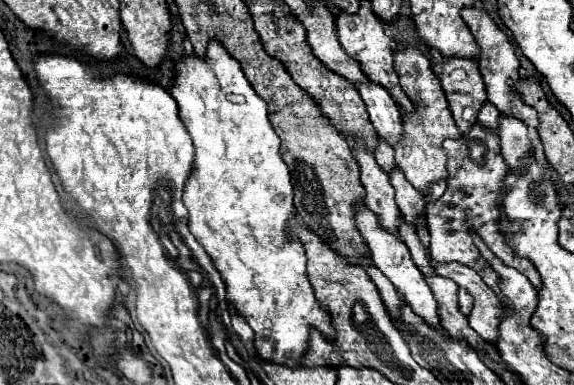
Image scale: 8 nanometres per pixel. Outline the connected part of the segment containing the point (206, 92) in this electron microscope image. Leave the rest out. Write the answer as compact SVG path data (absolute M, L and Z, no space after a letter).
M211 41L209 43L209 49L207 49L207 59L201 59L201 57L195 57L195 59L183 59L183 63L177 65L177 79L175 83L171 85L171 95L175 97L177 101L177 107L179 107L179 117L183 121L183 125L187 127L191 139L193 139L193 145L195 145L195 169L191 173L191 177L187 179L187 187L185 187L185 195L183 195L183 203L189 211L189 231L193 233L193 237L201 243L201 247L205 249L205 253L209 255L209 259L213 261L215 269L219 271L223 283L225 283L225 299L227 303L231 303L235 307L235 311L247 321L247 325L259 333L263 329L269 329L271 331L271 339L265 339L265 337L259 337L255 335L253 339L253 347L255 347L255 355L259 361L273 361L277 365L285 365L285 367L299 367L301 359L305 357L307 349L309 349L309 331L311 329L317 329L327 341L333 341L335 337L335 329L331 325L331 315L321 307L321 303L317 303L315 295L313 295L313 287L307 279L307 271L305 271L305 247L303 243L299 241L299 237L295 233L287 233L287 223L293 219L295 215L295 207L293 207L293 187L291 187L291 175L289 175L289 169L287 165L283 163L281 155L279 155L279 137L275 135L271 123L269 123L269 117L267 117L267 105L265 101L253 91L253 87L249 85L249 81L245 79L239 63L227 55L227 51L221 47L219 41Z

